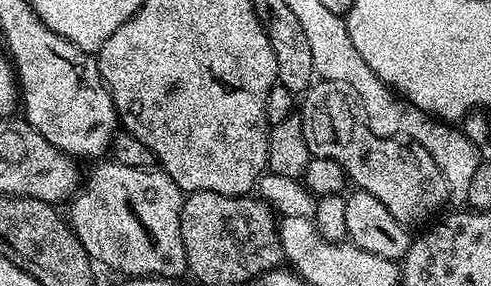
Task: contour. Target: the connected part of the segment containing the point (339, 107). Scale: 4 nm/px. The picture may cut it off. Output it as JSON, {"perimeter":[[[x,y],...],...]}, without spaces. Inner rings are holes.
{"perimeter":[[[316,80],[302,94],[301,116],[305,143],[309,143],[311,156],[337,162],[345,171],[348,182],[373,195],[402,225],[414,227],[431,216],[434,218],[435,213],[448,204],[447,180],[433,155],[416,141],[373,135],[359,105],[359,96],[345,83]]]}

